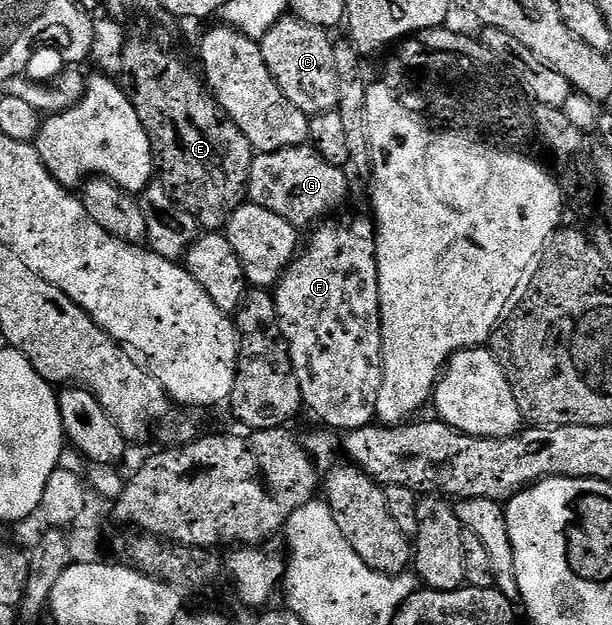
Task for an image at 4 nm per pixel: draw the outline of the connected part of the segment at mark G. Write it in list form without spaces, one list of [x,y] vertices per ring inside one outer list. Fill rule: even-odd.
[[[308,144],[283,148],[279,152],[257,154],[251,164],[248,201],[275,212],[275,216],[283,216],[283,220],[295,227],[312,227],[336,215],[342,209],[340,206],[344,204],[345,198],[349,197],[344,169],[335,164],[327,164],[327,160],[323,160],[323,156],[319,156],[319,152],[315,152]]]

